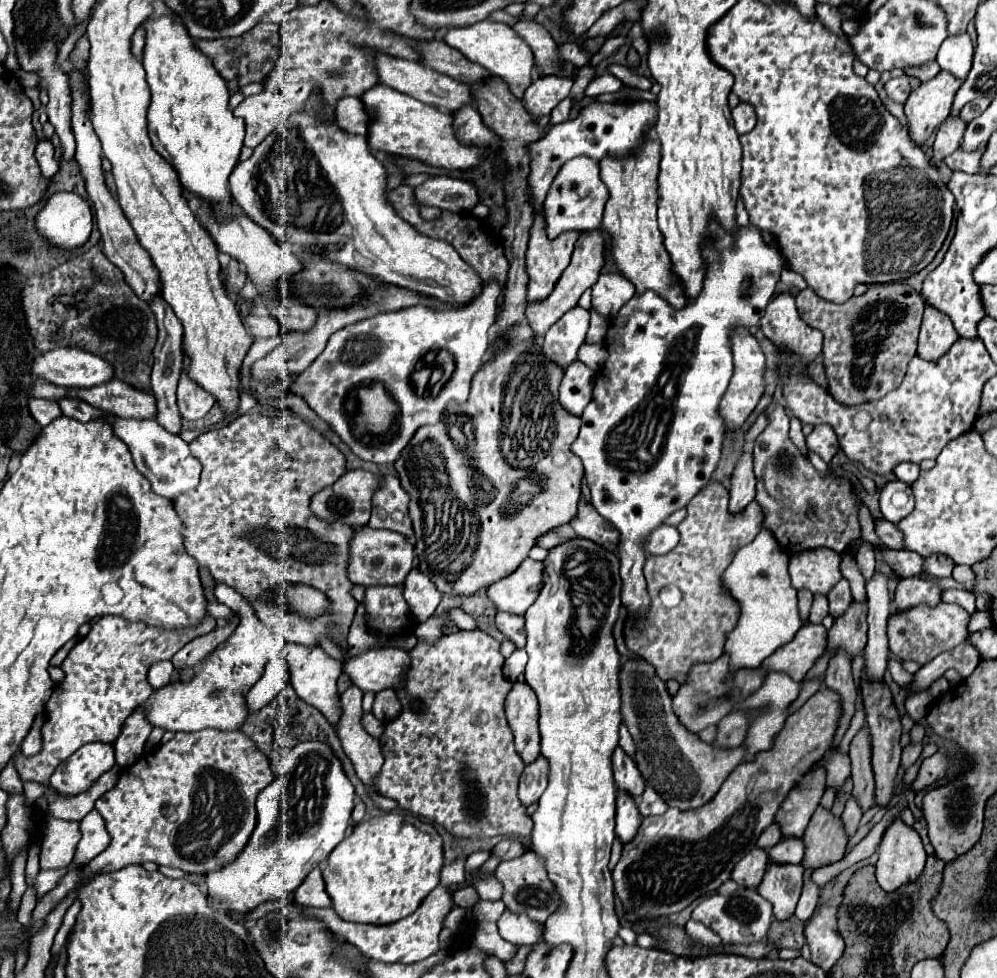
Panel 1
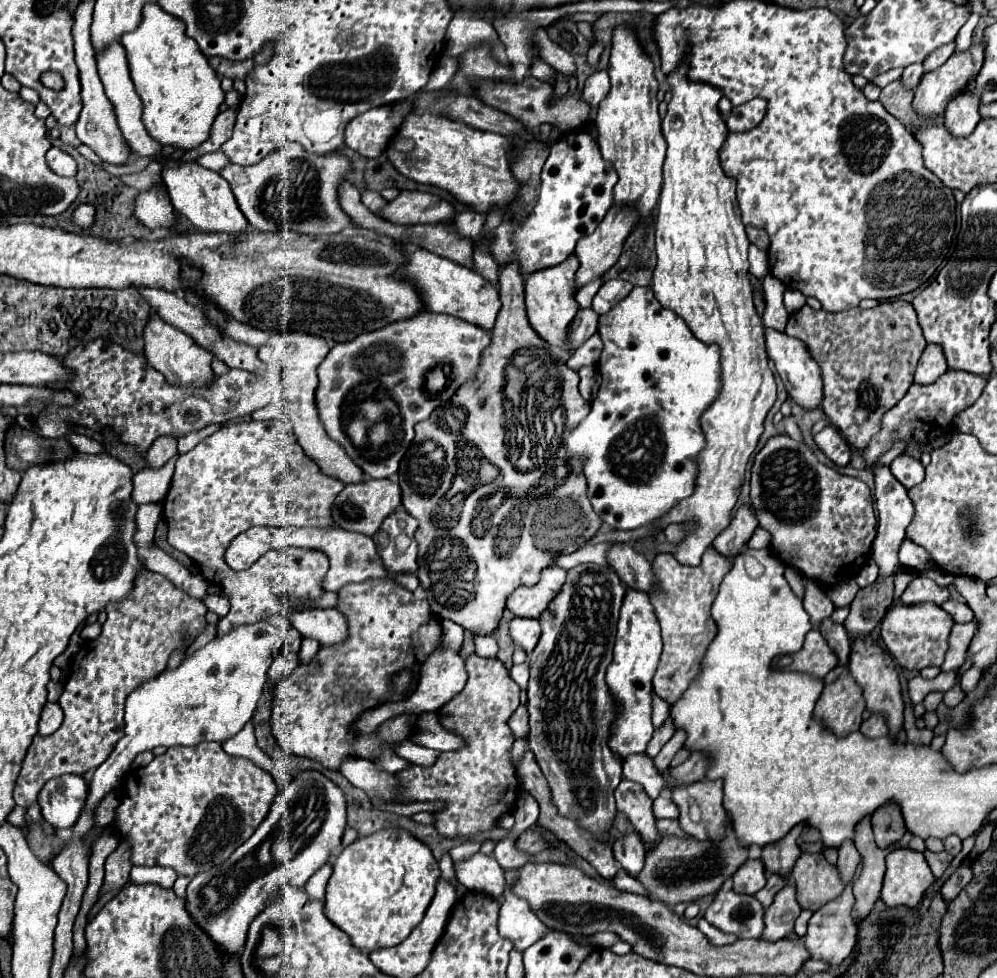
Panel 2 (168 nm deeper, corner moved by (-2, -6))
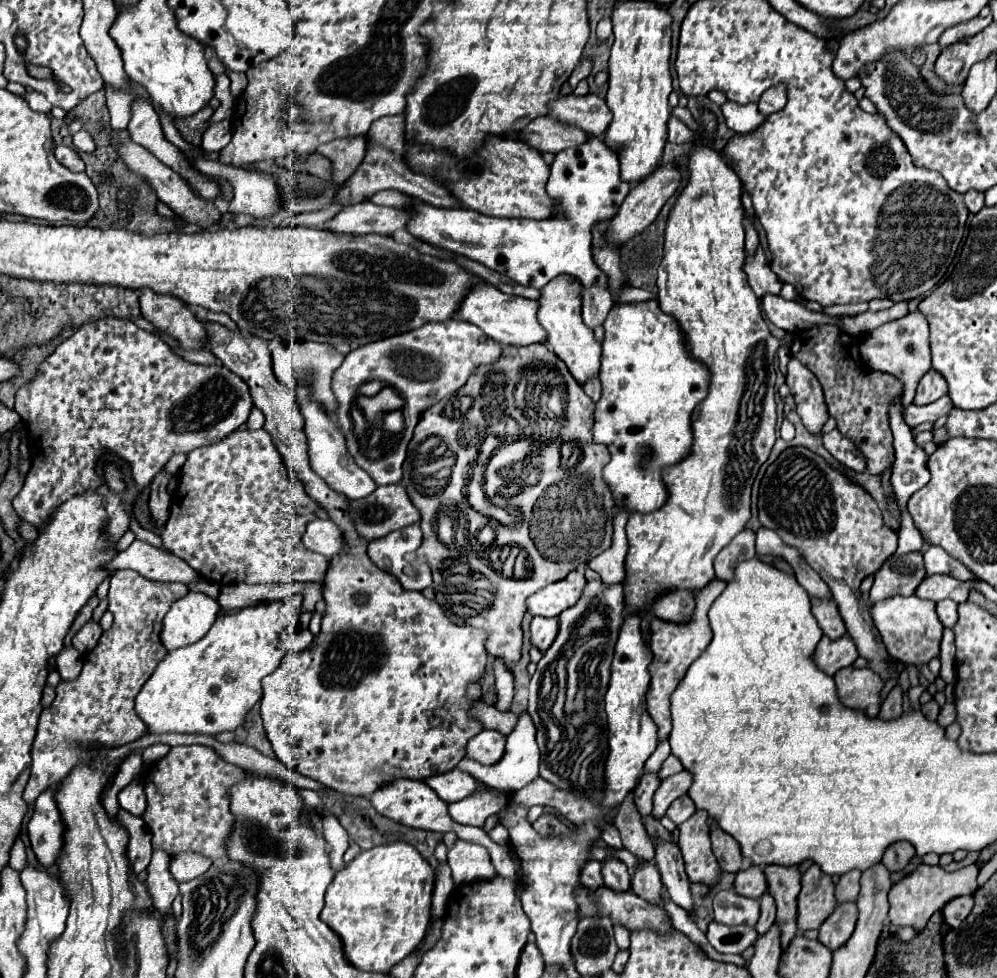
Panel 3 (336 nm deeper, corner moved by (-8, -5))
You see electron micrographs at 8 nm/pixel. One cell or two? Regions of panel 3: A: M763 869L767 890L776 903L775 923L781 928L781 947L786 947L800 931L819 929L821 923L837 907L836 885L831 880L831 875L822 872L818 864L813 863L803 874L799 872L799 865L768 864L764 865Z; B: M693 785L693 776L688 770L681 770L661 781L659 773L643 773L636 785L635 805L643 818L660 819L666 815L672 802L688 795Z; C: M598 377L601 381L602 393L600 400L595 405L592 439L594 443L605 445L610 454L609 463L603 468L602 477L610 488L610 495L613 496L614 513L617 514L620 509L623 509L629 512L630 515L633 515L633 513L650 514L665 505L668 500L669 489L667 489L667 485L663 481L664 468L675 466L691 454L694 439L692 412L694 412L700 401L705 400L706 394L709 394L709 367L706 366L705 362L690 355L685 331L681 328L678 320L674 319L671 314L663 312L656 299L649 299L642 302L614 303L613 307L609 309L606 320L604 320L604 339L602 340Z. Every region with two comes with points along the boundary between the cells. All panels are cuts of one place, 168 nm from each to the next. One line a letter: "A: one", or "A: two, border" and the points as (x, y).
A: two, border (802, 874), (800, 880), (801, 887), (796, 898), (795, 924), (799, 931)
B: two, border (661, 781), (652, 795), (651, 817)
C: one

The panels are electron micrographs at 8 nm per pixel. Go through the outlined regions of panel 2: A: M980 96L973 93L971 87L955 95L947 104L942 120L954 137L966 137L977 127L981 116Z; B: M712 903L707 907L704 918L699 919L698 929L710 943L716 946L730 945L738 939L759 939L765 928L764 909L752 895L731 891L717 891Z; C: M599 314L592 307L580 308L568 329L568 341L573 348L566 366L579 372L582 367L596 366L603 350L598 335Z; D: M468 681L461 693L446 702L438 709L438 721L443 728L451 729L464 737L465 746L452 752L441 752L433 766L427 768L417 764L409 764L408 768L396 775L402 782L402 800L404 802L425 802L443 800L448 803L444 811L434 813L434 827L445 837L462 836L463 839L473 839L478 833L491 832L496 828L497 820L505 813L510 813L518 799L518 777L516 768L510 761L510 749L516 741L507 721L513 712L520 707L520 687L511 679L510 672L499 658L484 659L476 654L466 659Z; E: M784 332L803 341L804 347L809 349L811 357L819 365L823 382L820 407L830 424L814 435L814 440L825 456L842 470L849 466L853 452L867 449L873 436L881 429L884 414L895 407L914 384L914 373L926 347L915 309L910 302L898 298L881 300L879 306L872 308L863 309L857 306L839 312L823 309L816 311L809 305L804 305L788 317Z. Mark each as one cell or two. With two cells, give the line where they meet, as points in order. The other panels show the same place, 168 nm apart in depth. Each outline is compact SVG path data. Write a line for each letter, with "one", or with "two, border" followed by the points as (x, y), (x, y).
A: one
B: two, border (703, 918), (724, 932), (733, 933), (738, 938)
C: two, border (597, 333), (594, 332), (573, 350)
D: one
E: two, border (830, 424), (838, 430), (853, 451)

